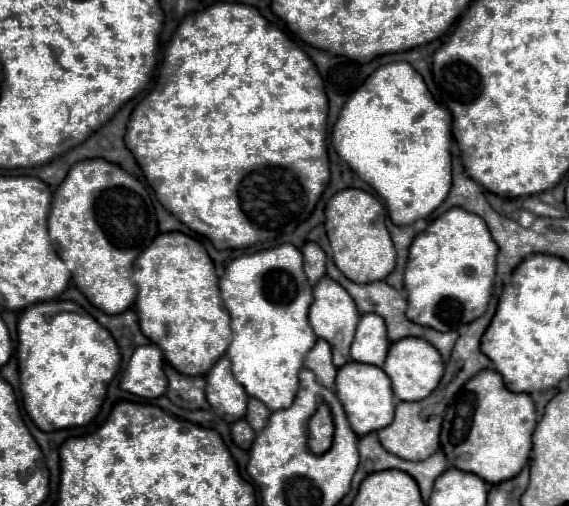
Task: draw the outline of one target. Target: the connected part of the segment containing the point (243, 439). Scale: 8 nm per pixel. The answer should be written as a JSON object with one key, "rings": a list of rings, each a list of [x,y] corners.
{"rings":[[[241,418],[241,420],[237,420],[237,422],[231,426],[231,436],[233,436],[233,440],[235,440],[235,444],[237,444],[239,448],[249,450],[251,444],[253,444],[255,432],[253,432],[253,428],[249,426],[249,422]]]}

